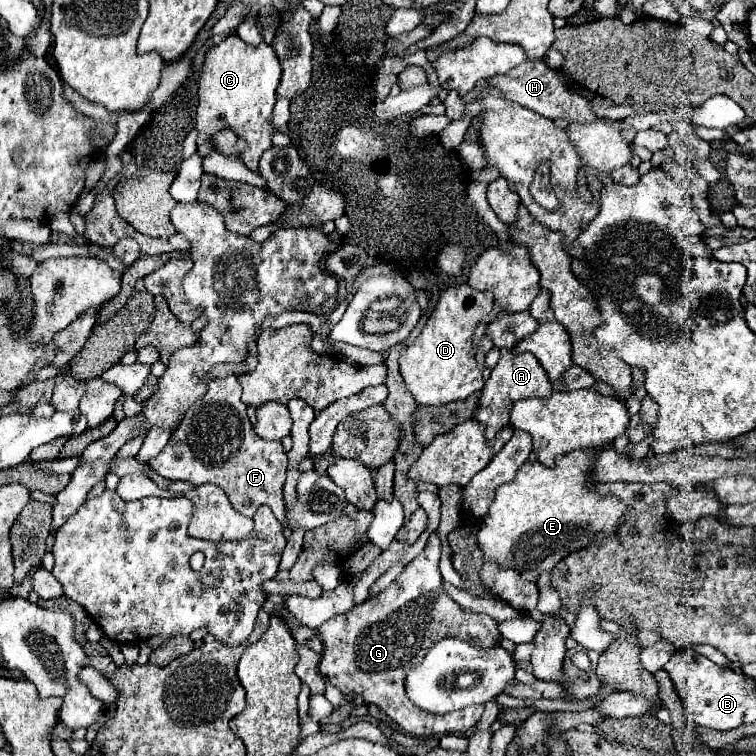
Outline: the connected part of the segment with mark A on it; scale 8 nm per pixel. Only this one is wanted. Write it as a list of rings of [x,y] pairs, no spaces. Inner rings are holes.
[[[501,350],[501,358],[497,366],[491,370],[483,390],[481,390],[481,400],[479,408],[475,412],[475,420],[485,424],[485,436],[491,440],[501,428],[509,426],[509,410],[517,400],[523,398],[547,398],[551,396],[551,380],[545,374],[543,366],[537,362],[533,354],[513,354],[511,350]]]

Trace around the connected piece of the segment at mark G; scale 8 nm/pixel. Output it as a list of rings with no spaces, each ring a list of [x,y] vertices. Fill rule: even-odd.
[[[437,532],[431,534],[425,550],[407,564],[397,580],[379,592],[375,600],[355,606],[345,616],[333,616],[317,634],[323,642],[319,672],[337,686],[343,694],[361,694],[367,704],[379,706],[401,732],[413,738],[437,738],[445,734],[461,734],[475,726],[483,714],[483,704],[467,706],[449,714],[429,714],[417,708],[405,694],[403,680],[411,666],[415,666],[427,648],[439,638],[461,638],[465,642],[477,640],[481,646],[493,646],[499,640],[497,622],[487,614],[461,608],[441,588],[439,572],[441,542]]]

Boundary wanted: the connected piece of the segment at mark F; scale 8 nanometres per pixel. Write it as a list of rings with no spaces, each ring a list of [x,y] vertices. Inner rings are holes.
[[[237,376],[211,380],[207,394],[203,394],[185,413],[179,428],[171,434],[167,446],[157,458],[149,460],[149,466],[163,478],[183,480],[193,486],[217,484],[223,492],[229,492],[229,502],[243,516],[253,516],[261,504],[267,504],[279,522],[285,516],[283,484],[287,454],[281,442],[263,440],[251,428],[241,402],[241,386]]]

